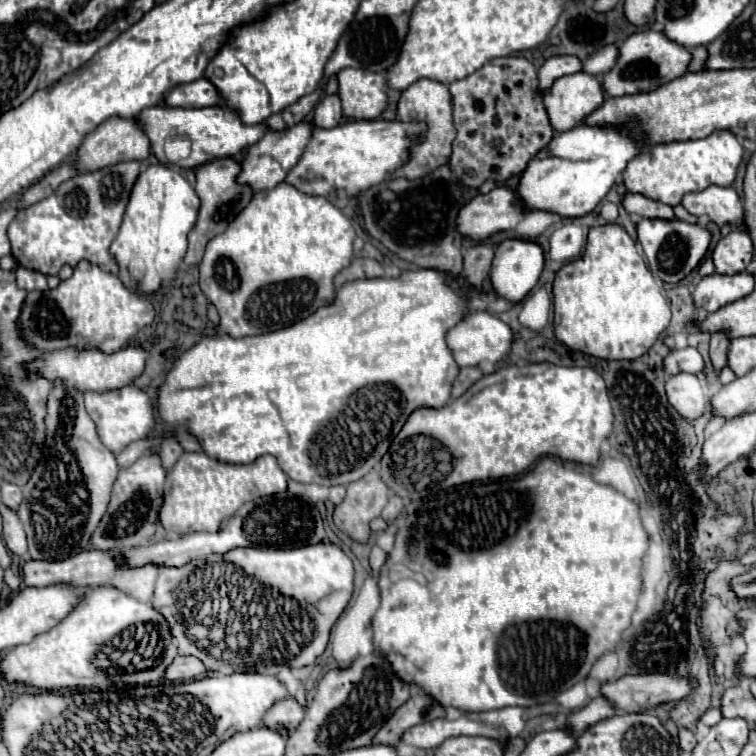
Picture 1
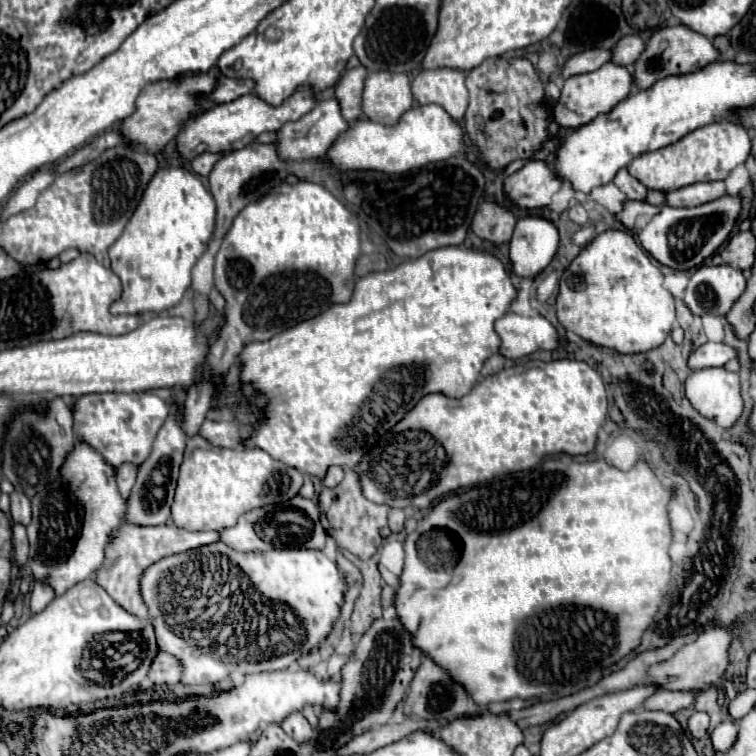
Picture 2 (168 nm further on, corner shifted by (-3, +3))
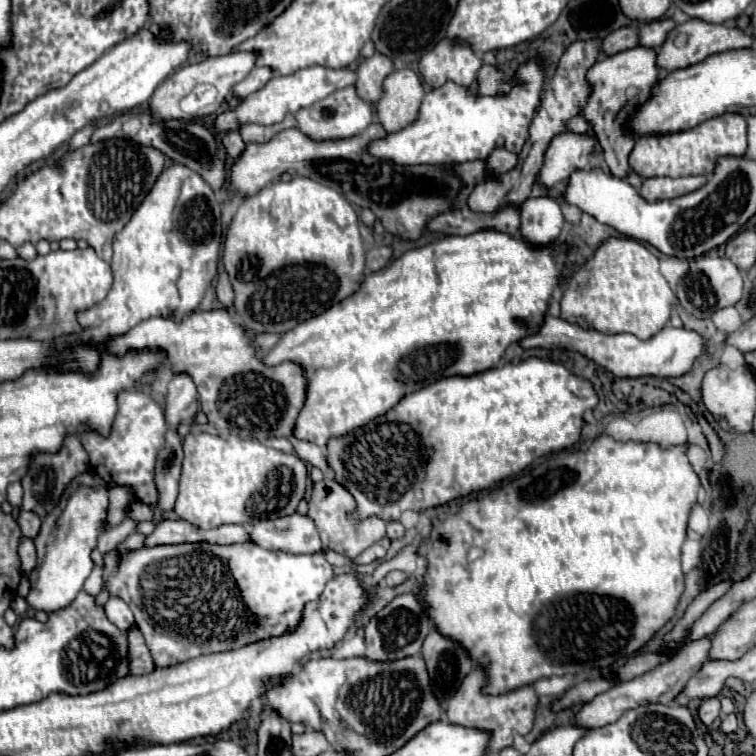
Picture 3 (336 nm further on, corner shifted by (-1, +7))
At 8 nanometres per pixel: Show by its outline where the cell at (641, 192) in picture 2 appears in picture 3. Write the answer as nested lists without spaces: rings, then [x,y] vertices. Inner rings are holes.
[[[637,45],[633,49],[627,49],[627,51],[621,51],[617,55],[597,61],[587,73],[587,79],[593,85],[593,91],[589,95],[587,107],[583,109],[583,115],[593,125],[599,145],[603,147],[605,161],[611,169],[611,173],[617,177],[627,177],[627,173],[631,171],[627,159],[629,159],[629,153],[637,139],[637,133],[627,129],[627,117],[631,119],[633,113],[645,101],[649,101],[651,89],[661,79],[661,69],[657,67],[657,53],[659,53],[659,49],[649,49],[649,47]]]

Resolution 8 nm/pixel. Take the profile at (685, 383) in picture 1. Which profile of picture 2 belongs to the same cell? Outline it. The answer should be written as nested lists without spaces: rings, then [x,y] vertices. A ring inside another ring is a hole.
[[[723,367],[699,369],[685,381],[685,397],[691,401],[693,409],[707,419],[713,419],[721,427],[731,427],[743,409],[743,399],[739,395],[739,375],[727,373]]]

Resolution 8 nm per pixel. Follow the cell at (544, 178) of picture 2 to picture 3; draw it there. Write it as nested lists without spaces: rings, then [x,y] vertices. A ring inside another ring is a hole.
[[[565,131],[557,135],[545,153],[545,163],[541,169],[541,181],[545,187],[553,187],[559,181],[567,181],[577,169],[583,169],[595,151],[595,137]]]

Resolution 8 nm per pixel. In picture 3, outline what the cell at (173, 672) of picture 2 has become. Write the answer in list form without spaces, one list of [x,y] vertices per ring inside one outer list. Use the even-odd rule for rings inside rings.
[[[137,627],[127,631],[127,641],[129,641],[129,671],[133,675],[151,673],[155,669],[155,663]]]

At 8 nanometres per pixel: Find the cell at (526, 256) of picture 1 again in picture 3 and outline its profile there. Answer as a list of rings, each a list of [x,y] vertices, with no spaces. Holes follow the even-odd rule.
[[[529,197],[521,205],[521,235],[531,245],[551,245],[563,229],[563,213],[551,197]]]

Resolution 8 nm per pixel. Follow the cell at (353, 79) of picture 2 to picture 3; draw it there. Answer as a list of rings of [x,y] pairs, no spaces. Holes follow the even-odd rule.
[[[375,53],[373,57],[365,59],[357,69],[357,91],[367,101],[377,101],[383,95],[383,81],[389,73],[395,71],[395,63],[389,61],[383,53]]]

